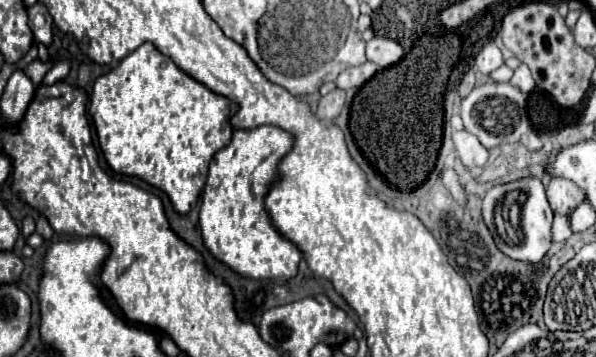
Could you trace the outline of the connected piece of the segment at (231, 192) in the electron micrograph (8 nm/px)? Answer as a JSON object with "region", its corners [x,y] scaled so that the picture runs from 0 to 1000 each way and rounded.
{"region":[[[465,353],[394,364],[388,398],[367,420],[351,459],[334,594],[341,672],[361,723],[408,773],[461,784],[498,768],[505,706],[458,633],[441,566],[465,510],[465,459],[492,420],[492,398],[492,375]]]}

